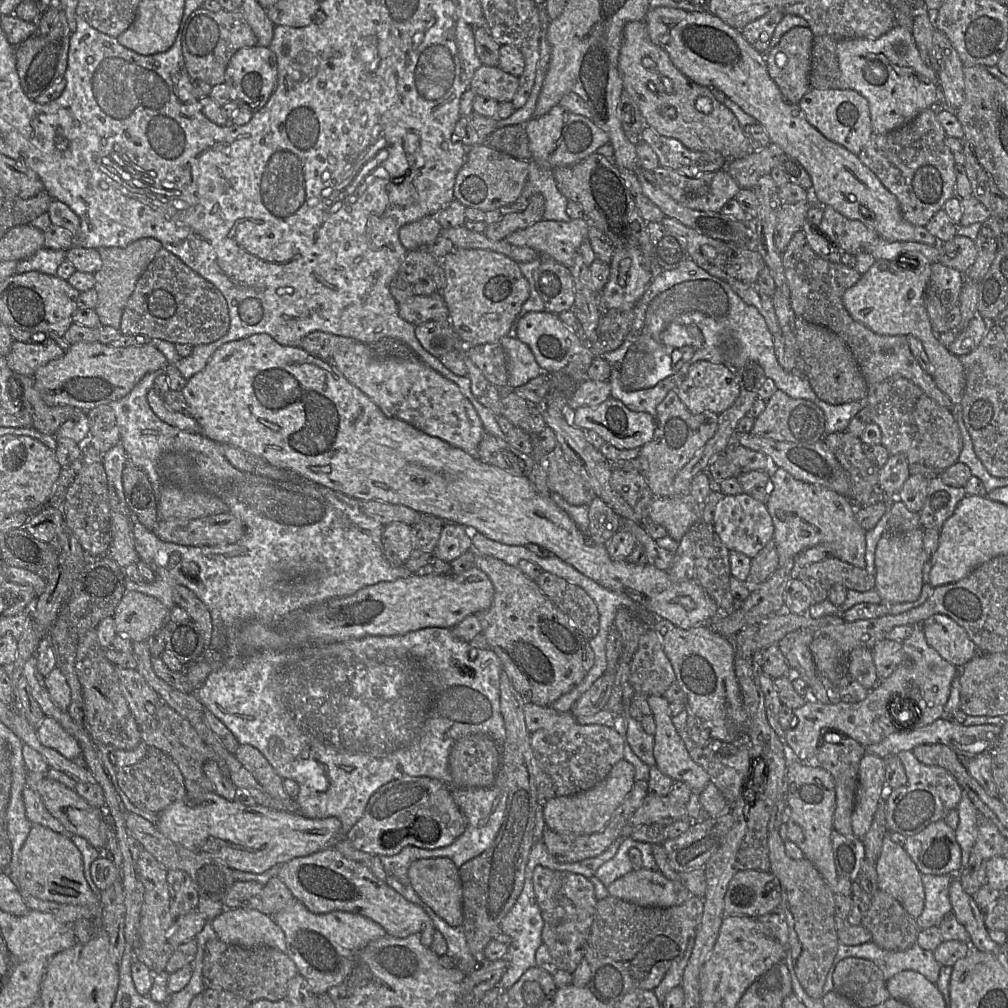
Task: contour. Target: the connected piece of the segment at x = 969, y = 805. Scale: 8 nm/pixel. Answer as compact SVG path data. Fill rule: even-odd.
M964 792L956 810L959 814L959 823L955 829L955 836L961 849L961 865L964 868L969 863L981 817L970 798Z

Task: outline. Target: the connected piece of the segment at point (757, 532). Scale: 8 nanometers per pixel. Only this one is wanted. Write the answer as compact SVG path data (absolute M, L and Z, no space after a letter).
M747 493L724 495L717 503L713 526L721 541L730 551L738 551L755 557L766 544L774 539L774 524L766 504Z

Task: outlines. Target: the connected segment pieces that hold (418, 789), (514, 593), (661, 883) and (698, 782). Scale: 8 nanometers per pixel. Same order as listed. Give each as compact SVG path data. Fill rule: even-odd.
M404 776L383 785L370 797L363 816L343 839L362 852L390 856L406 846L424 849L448 846L463 834L466 825L466 818L446 784L424 776Z
M476 553L475 566L489 577L494 586L491 606L474 614L479 619L481 632L486 637L490 649L499 657L513 686L526 702L543 707L551 706L578 685L593 667L594 652L589 639L541 592L537 583L524 575L518 567L479 553Z
M641 868L618 878L608 886L611 896L641 907L669 908L692 896L681 881L666 878L658 870Z
M663 695L648 696L647 701L652 710L652 715L656 724L653 750L656 766L661 772L672 778L674 781L684 782L692 789L693 793L700 794L711 782L710 776L690 757L690 754L681 736L679 735L679 732L673 724L669 701Z

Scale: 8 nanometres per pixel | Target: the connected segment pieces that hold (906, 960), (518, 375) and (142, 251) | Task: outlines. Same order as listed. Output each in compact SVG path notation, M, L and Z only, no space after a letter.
M872 941L855 946L839 943L834 966L847 957L871 960L880 968L885 981L901 971L913 970L936 984L942 966L935 960L932 951L921 948L917 943L907 950L897 952L884 950Z
M510 336L502 337L499 342L506 355L510 389L522 386L543 373L528 345Z
M152 237L138 239L126 247L98 248L102 265L94 273L94 289L97 292L97 305L94 310L99 316L101 325L119 329L124 308L136 282L162 248L161 242Z

